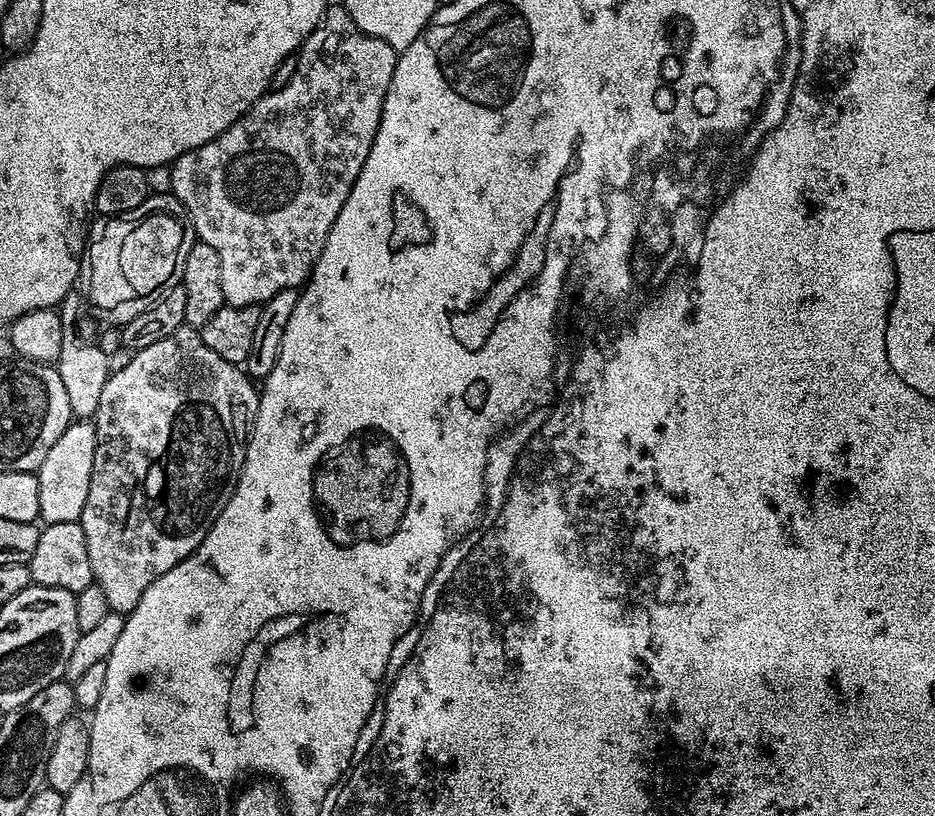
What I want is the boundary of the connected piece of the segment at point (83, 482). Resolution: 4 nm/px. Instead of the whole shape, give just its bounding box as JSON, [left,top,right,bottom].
[36,422,96,524]

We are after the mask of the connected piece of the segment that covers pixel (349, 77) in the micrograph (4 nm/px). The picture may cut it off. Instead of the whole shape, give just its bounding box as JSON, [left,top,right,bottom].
[170,6,397,306]

